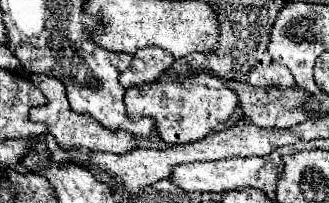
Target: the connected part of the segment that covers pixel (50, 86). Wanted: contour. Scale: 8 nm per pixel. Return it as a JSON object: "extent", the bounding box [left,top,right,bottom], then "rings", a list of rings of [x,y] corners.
{"extent":[30,75,138,155],"rings":[[[32,75],[30,81],[48,97],[48,105],[30,109],[30,121],[40,121],[40,123],[44,123],[44,125],[46,125],[46,131],[48,131],[50,135],[54,135],[54,139],[58,141],[60,147],[64,147],[64,149],[82,147],[82,149],[88,149],[88,151],[104,151],[104,153],[116,153],[116,155],[128,153],[128,151],[132,151],[132,149],[138,147],[136,137],[132,137],[130,133],[126,133],[126,131],[114,133],[114,131],[102,127],[100,123],[96,123],[92,117],[74,113],[74,111],[70,109],[68,99],[66,99],[66,89],[64,89],[64,85],[62,85],[56,77]]]}

